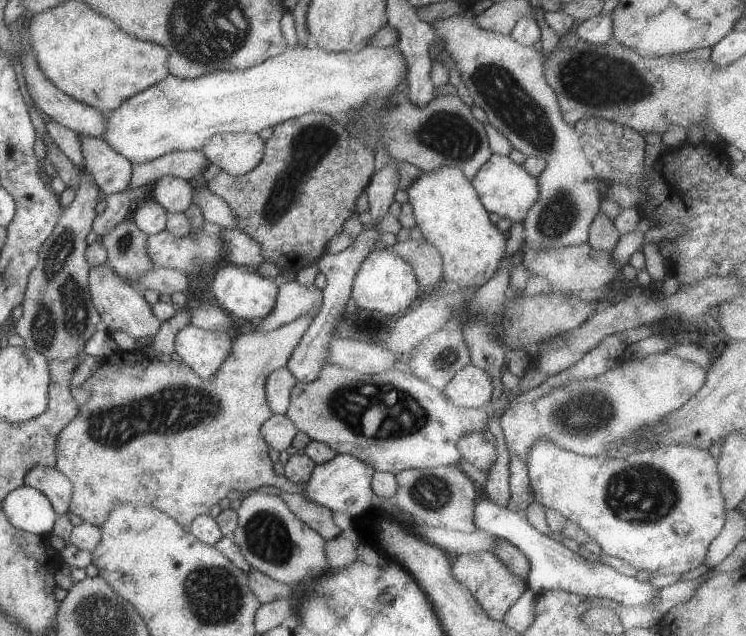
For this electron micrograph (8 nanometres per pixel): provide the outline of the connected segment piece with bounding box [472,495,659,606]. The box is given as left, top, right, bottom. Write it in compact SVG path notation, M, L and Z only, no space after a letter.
M482 495L474 504L472 521L475 528L488 532L497 539L505 539L526 556L530 566L525 578L526 586L537 596L542 591L559 589L584 597L611 599L625 606L647 604L657 599L659 589L651 583L637 581L635 577L623 575L599 560L590 562L583 559L561 545L559 541L537 532L527 523L525 517L519 515L507 507L497 506Z

